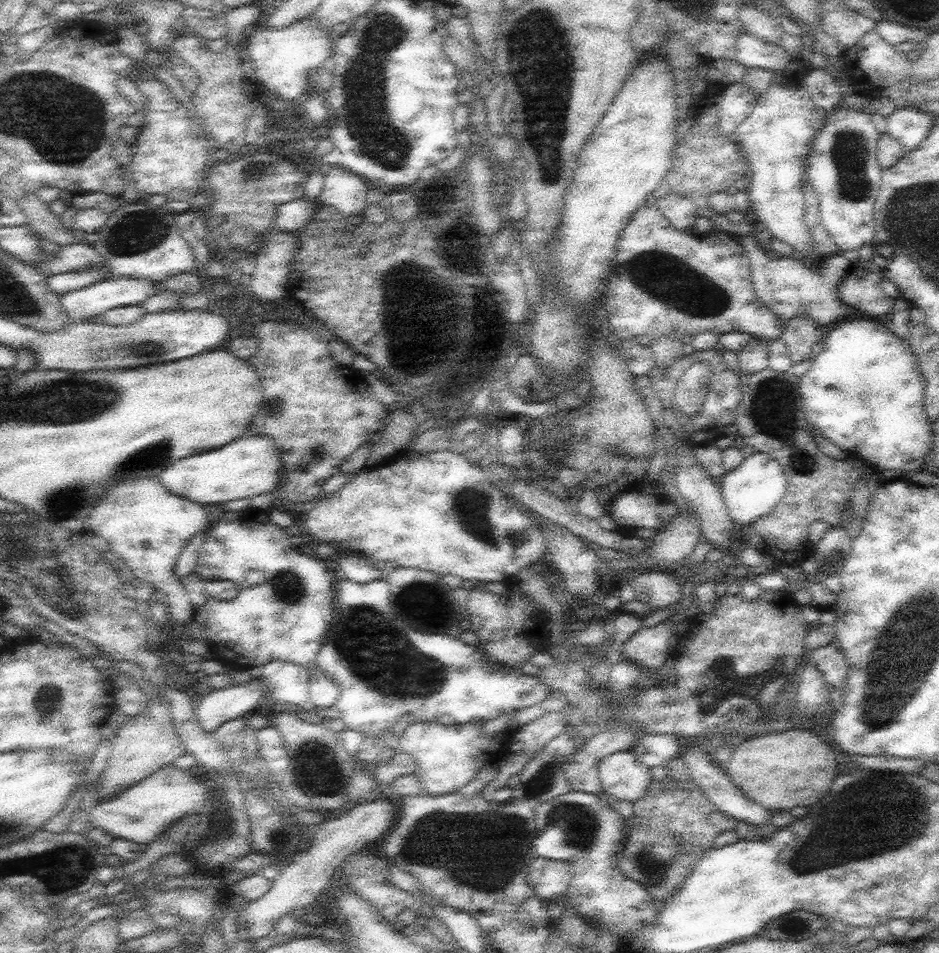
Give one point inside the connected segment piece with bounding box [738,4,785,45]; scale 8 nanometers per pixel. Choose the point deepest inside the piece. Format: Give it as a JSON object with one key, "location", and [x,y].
{"location":[755,20]}

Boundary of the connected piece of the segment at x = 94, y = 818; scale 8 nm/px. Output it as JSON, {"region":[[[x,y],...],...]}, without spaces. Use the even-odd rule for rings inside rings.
{"region":[[[170,763],[109,801],[92,807],[88,811],[89,820],[94,828],[104,829],[114,838],[149,845],[177,820],[201,811],[209,797],[208,782],[205,778],[197,777]]]}

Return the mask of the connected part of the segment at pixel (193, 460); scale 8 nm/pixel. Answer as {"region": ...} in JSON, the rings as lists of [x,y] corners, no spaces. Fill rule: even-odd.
{"region":[[[244,436],[212,452],[188,456],[168,466],[160,475],[162,485],[177,496],[205,507],[230,500],[255,498],[278,489],[282,477],[282,458],[274,440],[266,436]]]}

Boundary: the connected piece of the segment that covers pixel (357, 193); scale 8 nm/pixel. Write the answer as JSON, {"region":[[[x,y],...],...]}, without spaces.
{"region":[[[331,166],[325,173],[325,183],[317,205],[330,205],[343,215],[355,215],[365,211],[370,199],[366,196],[368,186],[363,176],[349,168]]]}

